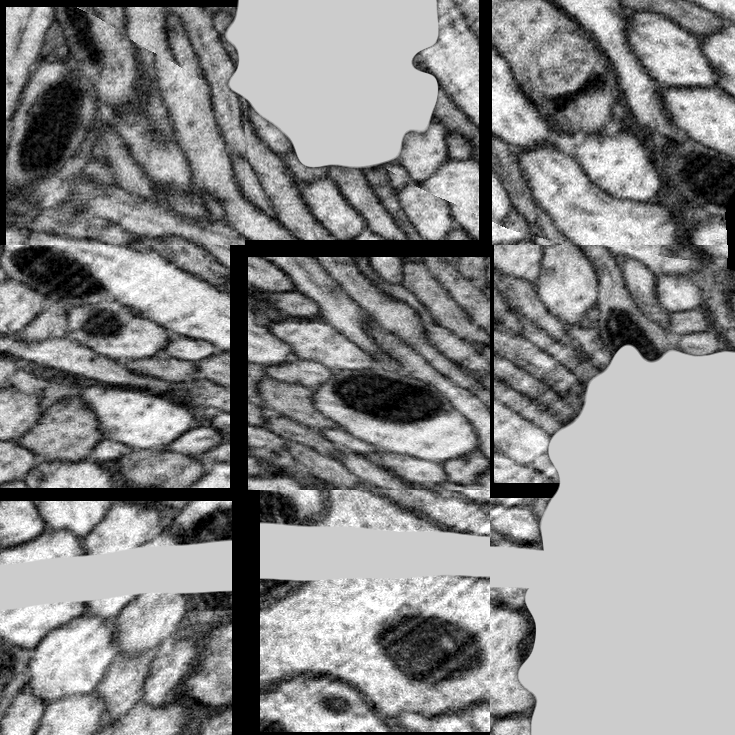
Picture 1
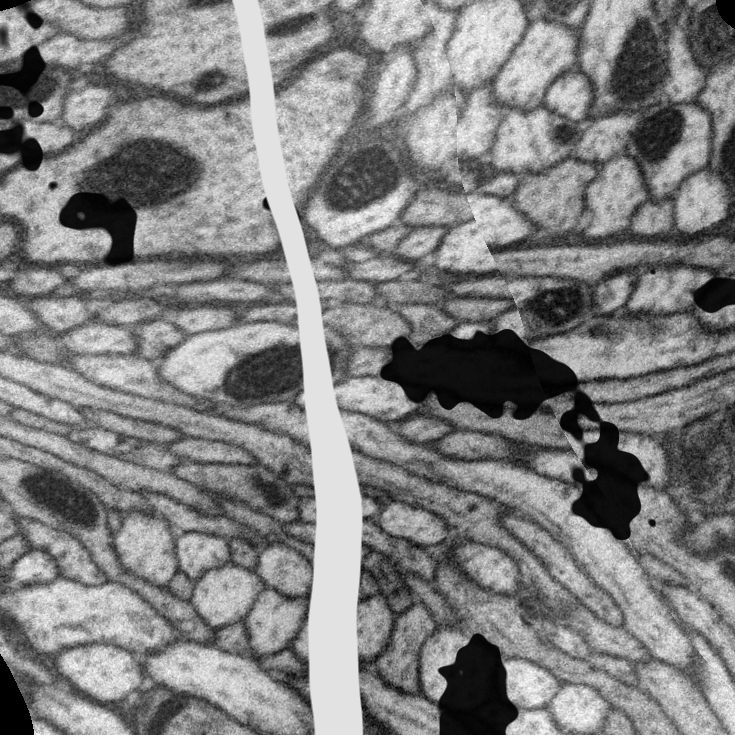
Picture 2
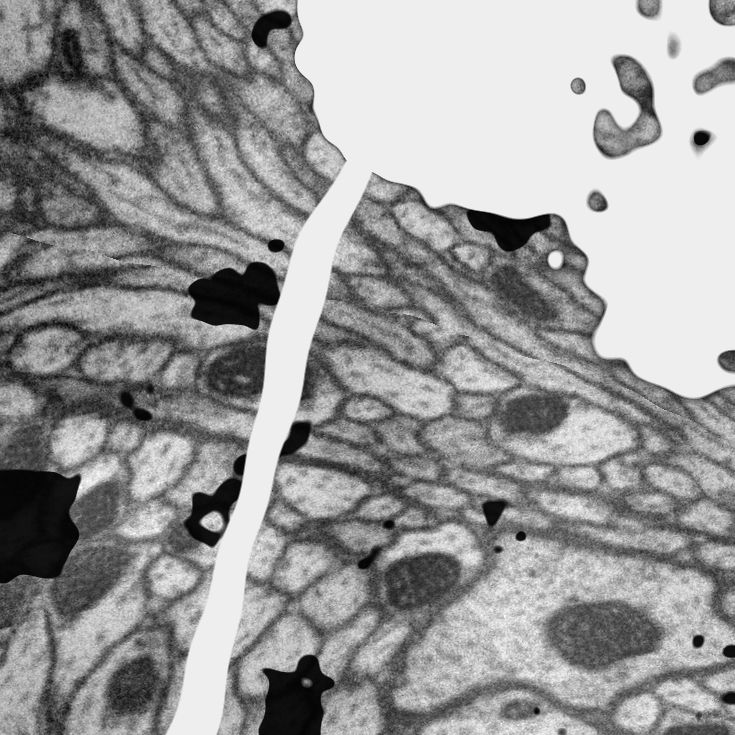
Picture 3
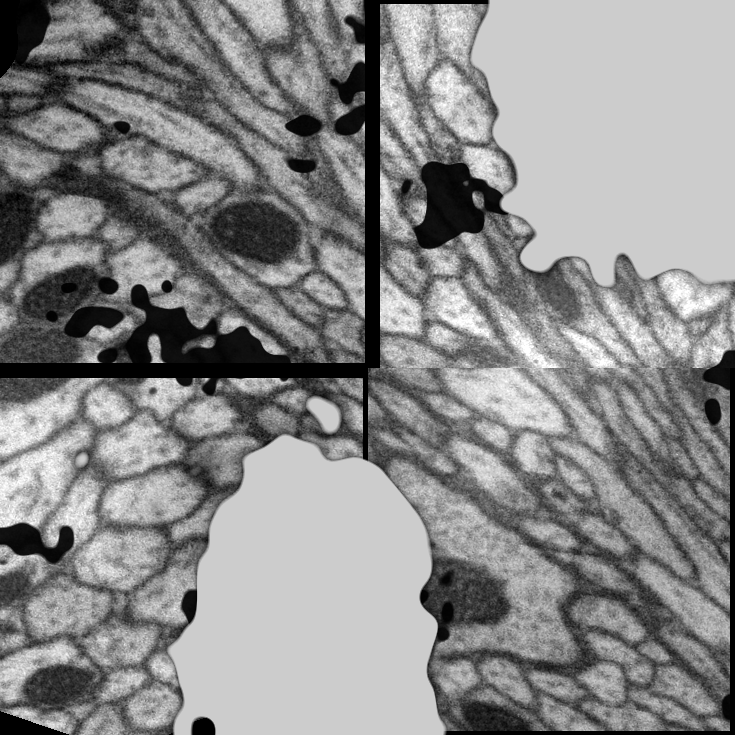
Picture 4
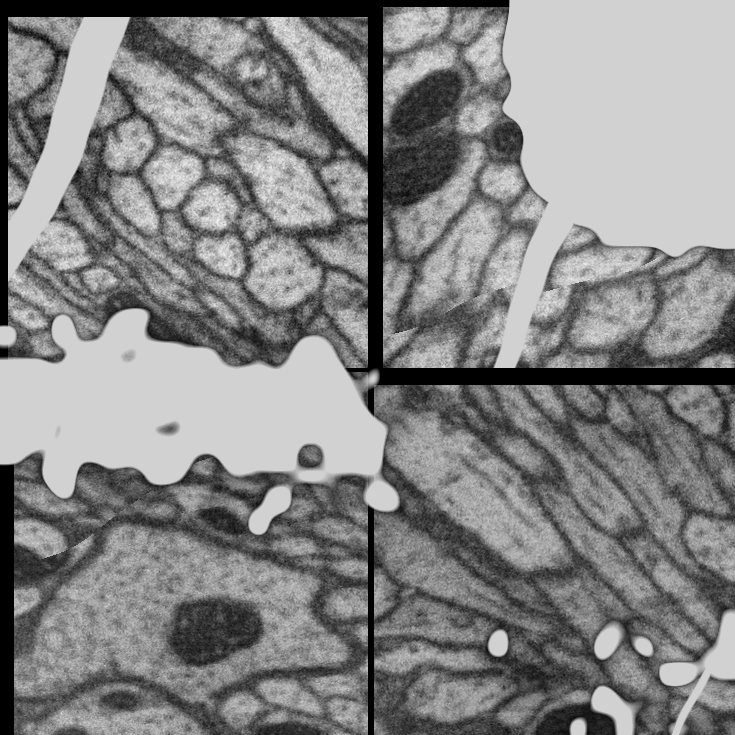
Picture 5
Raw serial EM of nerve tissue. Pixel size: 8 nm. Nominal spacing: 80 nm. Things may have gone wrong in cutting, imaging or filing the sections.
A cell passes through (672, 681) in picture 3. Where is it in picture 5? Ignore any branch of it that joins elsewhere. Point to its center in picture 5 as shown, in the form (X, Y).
(280, 692)

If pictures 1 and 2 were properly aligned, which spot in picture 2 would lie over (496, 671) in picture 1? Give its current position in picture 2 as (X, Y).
(49, 200)

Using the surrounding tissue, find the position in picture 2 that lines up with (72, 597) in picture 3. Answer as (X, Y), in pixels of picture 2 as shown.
(641, 60)

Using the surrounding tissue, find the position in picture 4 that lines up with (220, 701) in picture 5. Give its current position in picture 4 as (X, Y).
(453, 668)

